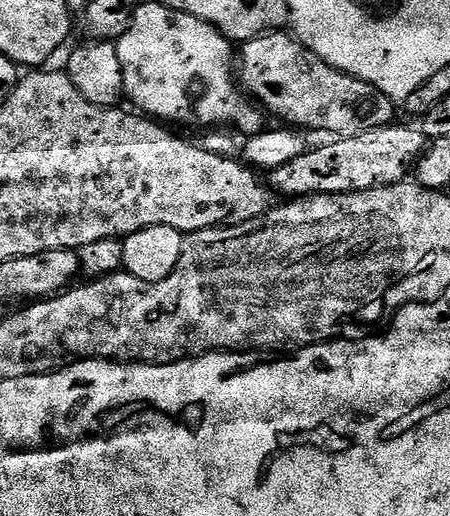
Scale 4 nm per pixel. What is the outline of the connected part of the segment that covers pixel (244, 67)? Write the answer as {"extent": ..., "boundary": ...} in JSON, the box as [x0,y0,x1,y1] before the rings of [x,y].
{"extent":[236,29,396,139],"boundary":[[[279,29],[265,35],[258,35],[255,39],[247,39],[241,47],[236,59],[236,75],[240,80],[241,90],[263,112],[271,111],[283,124],[295,129],[309,129],[311,132],[312,130],[327,131],[327,136],[347,139],[356,137],[360,133],[368,133],[368,129],[380,129],[395,122],[396,103],[388,97],[386,91],[376,89],[376,85],[368,81],[360,81],[328,65],[323,59],[316,57],[312,49],[308,49],[297,37],[285,30]]]}

